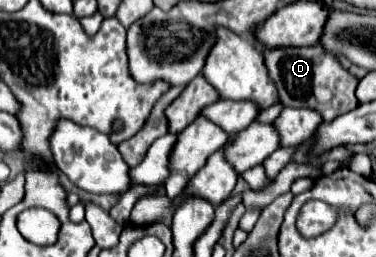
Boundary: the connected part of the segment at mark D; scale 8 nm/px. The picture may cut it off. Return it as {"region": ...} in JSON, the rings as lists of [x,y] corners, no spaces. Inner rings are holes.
{"region":[[[319,44],[317,46],[303,46],[303,48],[295,48],[295,46],[265,48],[265,46],[261,46],[261,50],[265,56],[265,66],[269,70],[269,78],[273,80],[277,94],[279,94],[279,102],[283,106],[311,108],[311,110],[321,112],[325,122],[333,122],[337,116],[351,112],[359,104],[357,96],[355,96],[355,88],[359,84],[359,78],[353,76],[349,70],[345,70],[333,54],[325,52],[323,46],[319,46]],[[313,86],[327,86],[333,92],[333,98],[325,104],[317,102],[313,96]]]}

